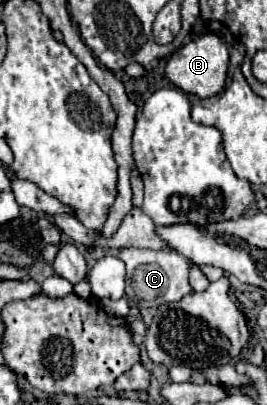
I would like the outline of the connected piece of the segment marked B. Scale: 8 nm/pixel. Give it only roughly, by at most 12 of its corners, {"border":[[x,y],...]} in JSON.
{"border":[[212,32],[176,50],[166,78],[198,98],[216,96],[228,48]]}

